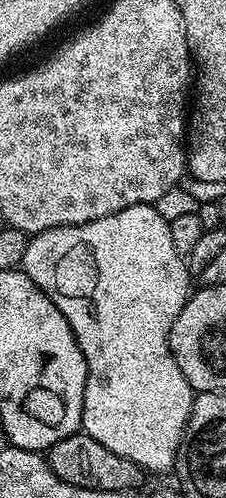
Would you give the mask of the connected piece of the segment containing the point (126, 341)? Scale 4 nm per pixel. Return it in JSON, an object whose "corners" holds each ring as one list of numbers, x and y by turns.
{"corners":[[138,203,129,205,129,209,109,213,109,217,97,217,97,221,41,231,38,235,28,238,21,269,50,297,53,305,57,305,57,309,61,309,61,313,67,318,73,329,77,345,87,362,82,430,89,437,93,437,93,441,101,441,101,445,105,445,105,449,117,453,117,457,125,457,129,461,133,461,143,468,144,472,170,472,174,468,175,460,179,458,179,446,183,440,185,425,189,421,189,413,193,409,196,392,192,391,189,381,185,381,181,369,177,369,177,361,173,361,173,353,169,345,169,333,173,321,177,321,177,313,181,313,181,309,186,305,193,291,193,286,191,287,193,276,189,270,188,260,179,255,177,248,173,245,173,237,169,233,169,220,159,212,158,206,150,203]]}

